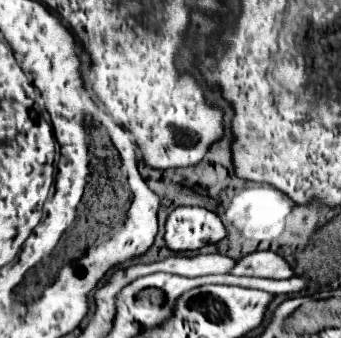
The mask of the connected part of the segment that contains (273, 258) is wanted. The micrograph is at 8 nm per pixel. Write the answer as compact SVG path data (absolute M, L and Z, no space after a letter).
M252 252L240 260L236 260L230 270L234 276L256 276L256 278L290 278L294 270L288 262L274 252Z

